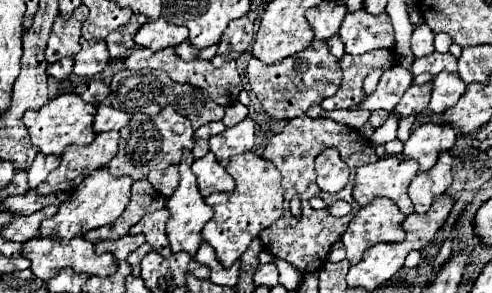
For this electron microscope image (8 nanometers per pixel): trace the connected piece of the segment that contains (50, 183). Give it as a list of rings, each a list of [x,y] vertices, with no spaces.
[[[100,132],[88,146],[68,146],[68,150],[62,154],[60,166],[48,174],[36,192],[54,194],[74,190],[84,180],[84,176],[106,166],[116,156],[118,140],[118,132]]]

